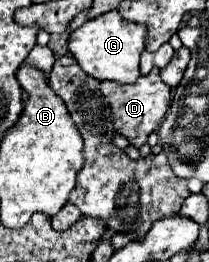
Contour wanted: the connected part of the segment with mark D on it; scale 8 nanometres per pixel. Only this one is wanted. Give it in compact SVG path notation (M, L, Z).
M151 70L147 76L141 76L135 84L103 82L101 94L105 94L105 100L111 104L115 130L123 134L135 148L141 148L143 144L147 144L149 134L159 128L171 104L171 88L161 80L159 70Z

